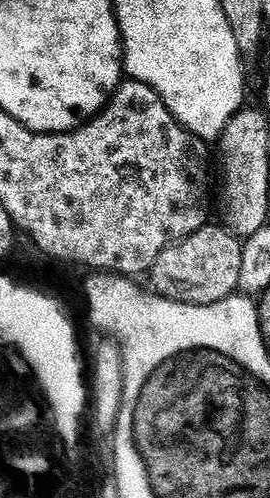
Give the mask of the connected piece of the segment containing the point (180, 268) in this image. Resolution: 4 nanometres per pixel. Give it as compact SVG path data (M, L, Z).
M208 225L177 243L170 243L151 266L150 278L155 278L154 290L175 303L213 305L239 291L243 243L240 237L223 225Z

